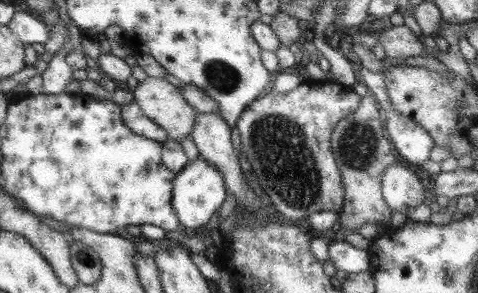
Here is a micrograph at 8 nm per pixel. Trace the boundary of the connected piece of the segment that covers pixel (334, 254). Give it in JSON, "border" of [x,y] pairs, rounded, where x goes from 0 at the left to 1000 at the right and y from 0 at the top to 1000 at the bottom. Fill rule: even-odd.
{"border":[[[722,819],[688,836],[684,863],[699,915],[718,922],[726,939],[772,922],[770,867],[730,836]]]}

